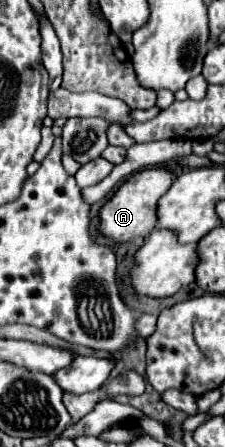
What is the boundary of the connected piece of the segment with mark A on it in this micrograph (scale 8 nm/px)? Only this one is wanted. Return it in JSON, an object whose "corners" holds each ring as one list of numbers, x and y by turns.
{"corners":[[153,167,153,169,143,169,133,173,131,179,125,181,117,189,117,193,103,205,101,233,119,243,133,241,137,237,145,239,157,227,157,201,163,197,163,193,169,191,175,179,177,179,177,173,167,167]]}

